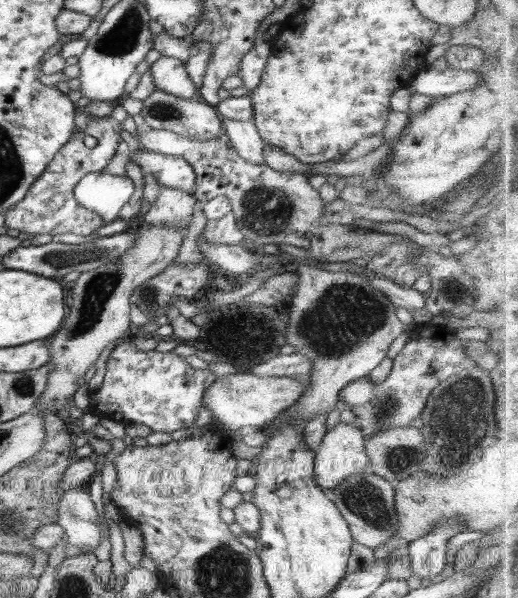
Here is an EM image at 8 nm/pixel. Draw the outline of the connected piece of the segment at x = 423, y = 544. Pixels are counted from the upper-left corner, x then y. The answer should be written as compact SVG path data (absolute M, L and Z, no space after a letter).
M446 519L434 527L432 533L408 543L408 555L414 577L424 582L437 580L446 565L446 552L449 539L464 531L459 519Z

